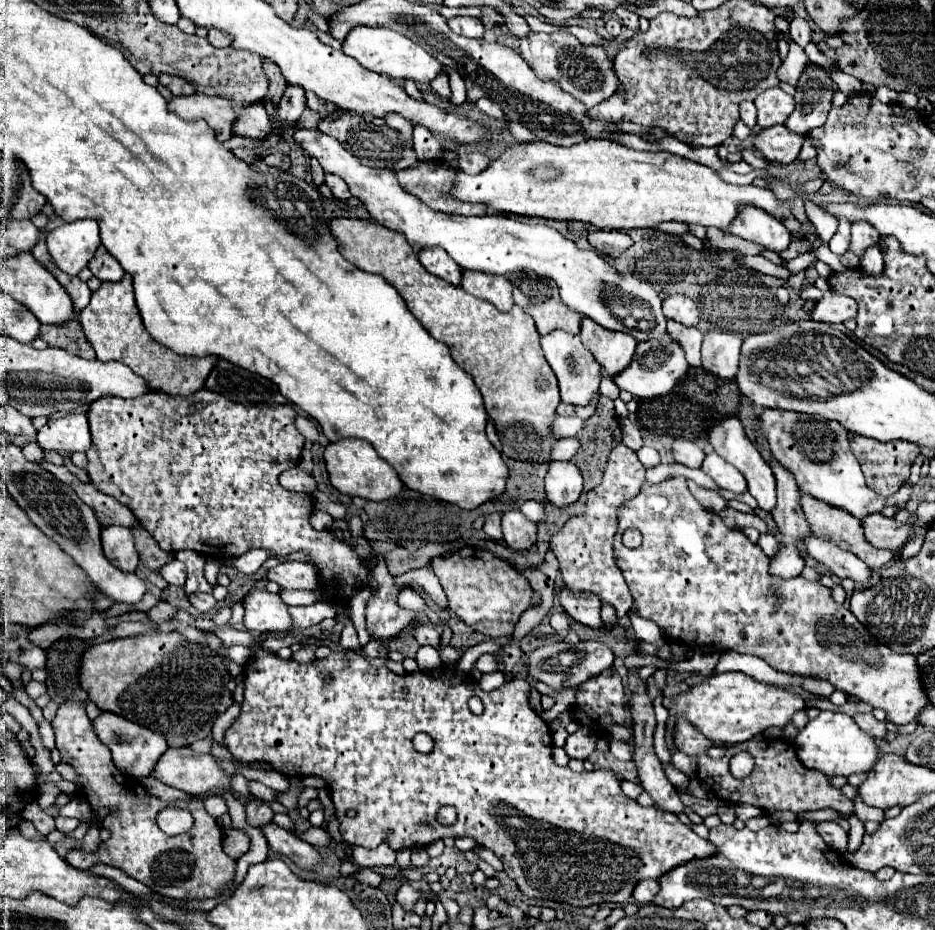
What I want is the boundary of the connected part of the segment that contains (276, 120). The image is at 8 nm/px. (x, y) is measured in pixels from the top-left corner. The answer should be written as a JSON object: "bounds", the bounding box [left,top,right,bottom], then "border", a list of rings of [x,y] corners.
{"bounds":[270,85,306,133],"border":[[[288,85],[282,101],[280,101],[280,107],[274,115],[270,115],[272,123],[274,123],[274,131],[280,133],[280,121],[286,121],[288,125],[294,123],[302,111],[306,109],[306,97],[304,97],[304,89],[300,85]]]}

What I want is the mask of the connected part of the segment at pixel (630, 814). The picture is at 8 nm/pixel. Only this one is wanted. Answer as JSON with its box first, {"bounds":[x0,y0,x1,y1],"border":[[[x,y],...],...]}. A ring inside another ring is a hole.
{"bounds":[224,651,718,907],"border":[[[260,651],[256,657],[250,657],[250,663],[244,667],[244,701],[240,717],[228,727],[224,733],[224,743],[230,749],[230,753],[242,761],[242,763],[268,763],[272,769],[286,777],[304,777],[304,775],[318,775],[328,781],[330,795],[334,797],[336,813],[340,819],[340,835],[350,845],[360,845],[366,849],[376,849],[384,841],[384,831],[390,829],[392,835],[388,839],[390,849],[412,849],[412,847],[426,847],[432,841],[444,839],[444,837],[472,837],[478,841],[478,845],[490,849],[496,853],[496,857],[504,863],[504,871],[510,879],[516,881],[518,889],[526,897],[540,897],[540,899],[552,899],[552,901],[564,901],[578,907],[588,905],[600,905],[600,903],[628,903],[632,897],[634,887],[642,879],[660,879],[668,871],[694,861],[694,859],[706,859],[718,853],[718,849],[708,841],[698,837],[690,827],[686,827],[674,813],[662,811],[658,807],[642,807],[634,799],[628,799],[622,789],[618,775],[606,769],[592,769],[574,773],[570,767],[558,767],[552,759],[552,731],[546,721],[540,719],[540,715],[530,707],[528,695],[530,685],[526,679],[512,679],[510,683],[502,685],[494,691],[482,691],[478,683],[466,673],[462,673],[456,665],[442,665],[432,671],[418,669],[416,673],[408,675],[396,675],[388,667],[372,667],[362,655],[356,651],[332,651],[324,659],[316,659],[308,665],[300,665],[294,659],[280,659],[276,653]],[[330,675],[332,681],[328,685],[322,683],[322,677]],[[472,695],[478,695],[484,703],[482,715],[474,715],[468,707],[468,699]],[[416,733],[428,733],[434,739],[434,749],[430,755],[422,755],[412,747],[412,737]],[[442,805],[454,805],[458,811],[458,821],[452,827],[444,827],[436,821],[436,813]]]}

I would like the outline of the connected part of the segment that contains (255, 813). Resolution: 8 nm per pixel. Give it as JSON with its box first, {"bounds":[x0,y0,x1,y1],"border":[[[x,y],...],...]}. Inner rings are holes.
{"bounds":[246,797,274,827],"border":[[[254,797],[246,805],[246,821],[252,827],[260,827],[260,825],[264,825],[264,821],[272,821],[272,817],[274,817],[274,811],[270,809],[270,805],[258,797]]]}

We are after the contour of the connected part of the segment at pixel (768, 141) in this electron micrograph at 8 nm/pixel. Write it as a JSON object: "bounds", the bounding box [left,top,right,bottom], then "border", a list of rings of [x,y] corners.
{"bounds":[754,125,804,163],"border":[[[772,125],[768,129],[762,129],[754,137],[754,147],[768,159],[778,163],[792,163],[800,149],[802,149],[804,137],[798,133],[792,133],[786,125]]]}

